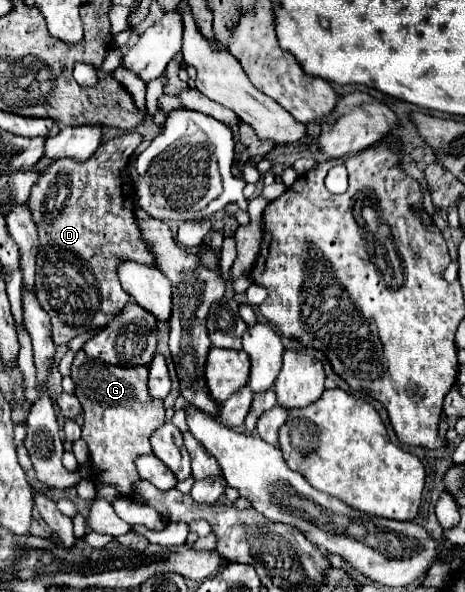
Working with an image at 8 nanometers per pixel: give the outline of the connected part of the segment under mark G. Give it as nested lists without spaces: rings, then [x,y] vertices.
[[[84,350],[76,352],[76,358],[72,362],[72,380],[76,384],[76,398],[82,404],[84,410],[84,424],[82,424],[82,438],[88,444],[90,450],[90,460],[92,460],[92,470],[94,478],[104,484],[112,484],[118,488],[122,496],[132,494],[132,484],[140,480],[134,458],[138,454],[150,454],[150,436],[152,432],[164,424],[164,404],[162,400],[154,400],[148,394],[148,366],[138,366],[138,368],[122,368],[122,366],[112,366],[102,360],[90,358]]]

